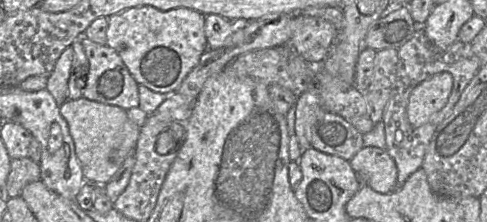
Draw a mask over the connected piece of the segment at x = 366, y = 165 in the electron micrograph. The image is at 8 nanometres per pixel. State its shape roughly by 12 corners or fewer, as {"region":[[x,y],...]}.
{"region":[[364,146],[349,162],[363,183],[387,194],[398,188],[386,149]]}

